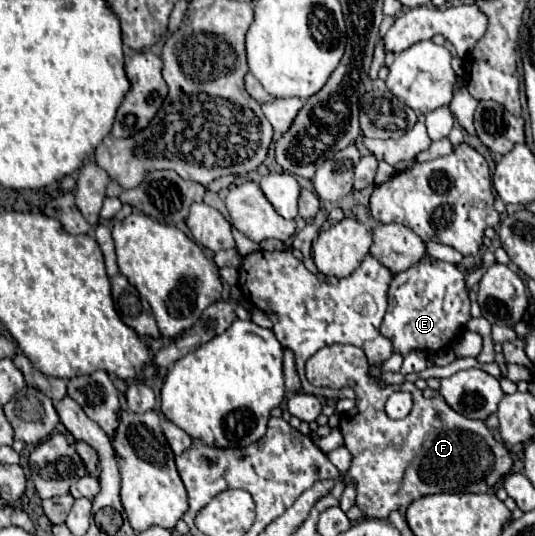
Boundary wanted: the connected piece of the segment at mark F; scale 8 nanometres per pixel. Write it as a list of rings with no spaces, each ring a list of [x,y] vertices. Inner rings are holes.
[[[332,344],[332,346],[320,348],[320,350],[318,350],[316,354],[312,354],[312,358],[308,358],[308,362],[306,362],[306,378],[308,378],[310,384],[344,384],[344,386],[354,388],[354,392],[356,392],[356,406],[354,406],[348,414],[342,414],[342,418],[340,418],[340,432],[342,432],[342,436],[344,436],[344,446],[352,452],[352,466],[350,466],[350,470],[348,470],[348,474],[346,474],[346,480],[356,480],[356,490],[358,490],[356,506],[358,506],[368,518],[386,520],[388,514],[390,514],[392,510],[398,510],[400,514],[404,514],[406,508],[412,504],[412,500],[418,500],[420,496],[428,496],[428,494],[440,494],[440,492],[472,492],[472,494],[482,494],[482,492],[488,492],[488,490],[494,488],[494,486],[512,470],[512,466],[514,466],[514,460],[510,458],[508,448],[506,448],[504,444],[500,444],[500,442],[494,438],[492,430],[490,430],[482,420],[464,418],[462,414],[454,412],[440,396],[424,398],[422,392],[420,392],[414,384],[410,384],[410,382],[404,382],[402,386],[390,384],[390,386],[386,386],[386,388],[378,388],[378,378],[370,378],[370,370],[368,370],[366,356],[364,356],[364,352],[362,352],[360,348],[356,348],[356,346],[350,346],[350,344]],[[400,388],[408,388],[408,390],[410,390],[412,400],[414,400],[414,406],[412,406],[412,410],[410,410],[410,414],[408,414],[406,418],[402,418],[402,420],[392,420],[392,418],[384,412],[384,404],[386,404],[388,396],[390,396],[392,392],[400,390]]]

